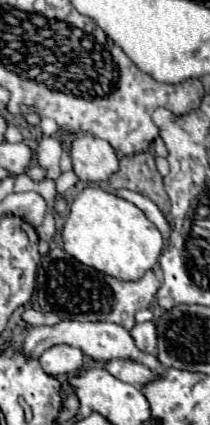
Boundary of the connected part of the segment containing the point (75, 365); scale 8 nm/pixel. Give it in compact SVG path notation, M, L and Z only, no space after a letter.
M53 345L39 357L39 361L49 375L69 375L83 367L83 351L73 345Z

